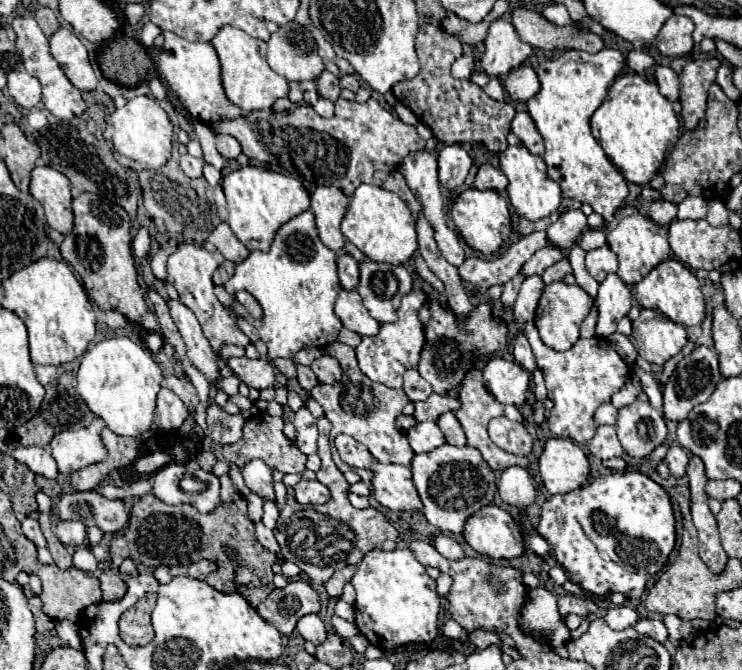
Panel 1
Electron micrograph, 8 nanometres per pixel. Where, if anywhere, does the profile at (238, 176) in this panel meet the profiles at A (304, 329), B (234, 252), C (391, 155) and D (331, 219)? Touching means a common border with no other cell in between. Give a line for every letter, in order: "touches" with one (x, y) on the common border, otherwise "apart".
A: touches (277, 231)
B: touches (237, 237)
C: touches (282, 171)
D: touches (310, 199)

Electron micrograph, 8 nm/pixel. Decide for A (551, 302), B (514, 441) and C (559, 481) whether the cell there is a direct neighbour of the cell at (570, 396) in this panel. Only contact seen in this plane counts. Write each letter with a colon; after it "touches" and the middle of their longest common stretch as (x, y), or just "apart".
A: touches (548, 345)
B: apart
C: touches (568, 438)

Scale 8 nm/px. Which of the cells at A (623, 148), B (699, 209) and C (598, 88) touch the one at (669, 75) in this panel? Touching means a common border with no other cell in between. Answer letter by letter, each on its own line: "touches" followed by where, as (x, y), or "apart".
A: touches (662, 93)
B: apart
C: apart

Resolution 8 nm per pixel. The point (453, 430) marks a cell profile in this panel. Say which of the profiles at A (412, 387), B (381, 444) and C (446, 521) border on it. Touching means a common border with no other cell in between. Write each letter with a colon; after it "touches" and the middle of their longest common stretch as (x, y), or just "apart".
A: apart
B: apart
C: touches (455, 445)

